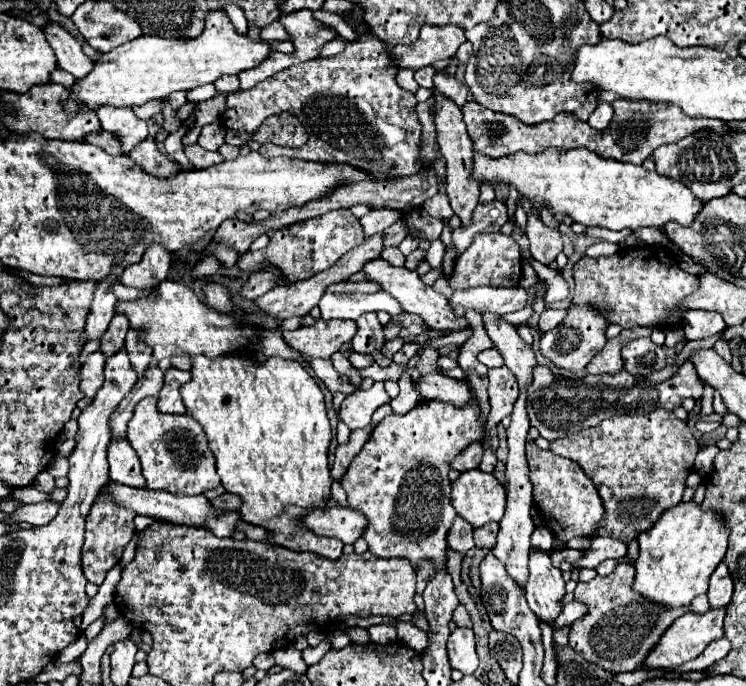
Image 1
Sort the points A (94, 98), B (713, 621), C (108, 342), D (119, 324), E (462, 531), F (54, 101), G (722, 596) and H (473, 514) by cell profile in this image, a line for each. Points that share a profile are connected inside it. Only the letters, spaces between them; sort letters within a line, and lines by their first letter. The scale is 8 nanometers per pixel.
A
B
C D
E
F
G
H

